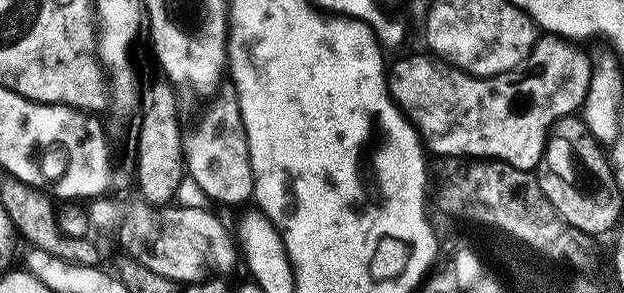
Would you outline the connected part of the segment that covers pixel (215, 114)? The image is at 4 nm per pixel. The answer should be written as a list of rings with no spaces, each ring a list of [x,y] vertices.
[[[222,83],[219,91],[212,97],[209,109],[205,112],[205,117],[197,124],[197,129],[193,133],[184,137],[185,145],[185,167],[187,175],[195,178],[195,182],[199,182],[203,194],[207,194],[210,201],[221,204],[241,204],[247,201],[253,194],[253,171],[251,170],[251,158],[249,157],[249,143],[247,142],[247,134],[243,126],[243,118],[241,117],[241,107],[237,101],[237,90],[232,83]]]

